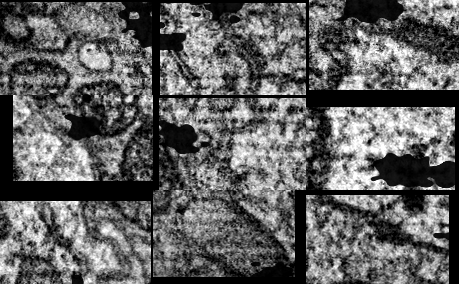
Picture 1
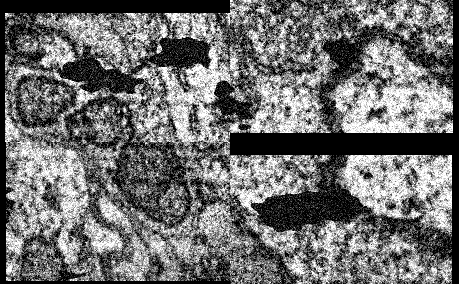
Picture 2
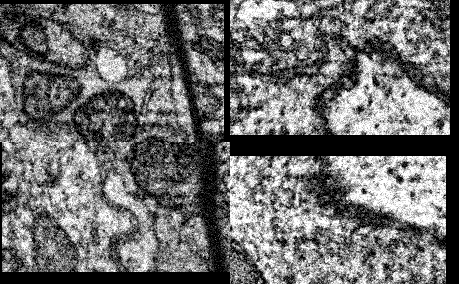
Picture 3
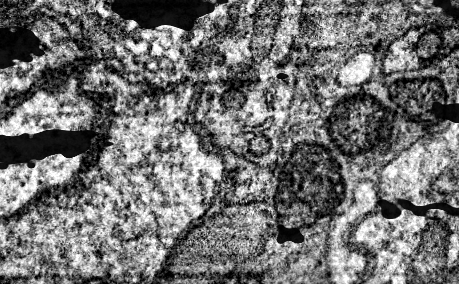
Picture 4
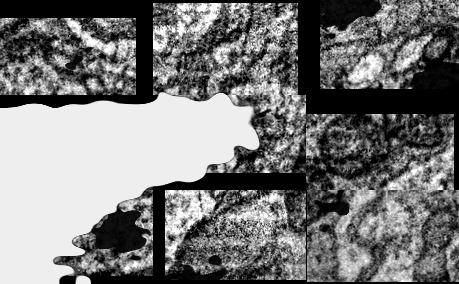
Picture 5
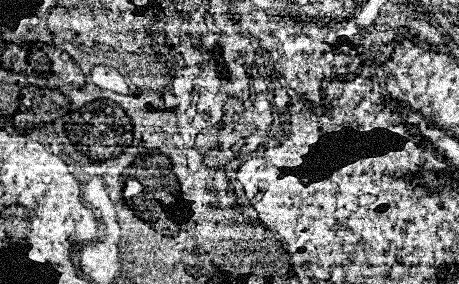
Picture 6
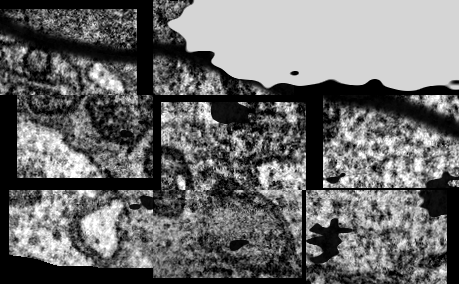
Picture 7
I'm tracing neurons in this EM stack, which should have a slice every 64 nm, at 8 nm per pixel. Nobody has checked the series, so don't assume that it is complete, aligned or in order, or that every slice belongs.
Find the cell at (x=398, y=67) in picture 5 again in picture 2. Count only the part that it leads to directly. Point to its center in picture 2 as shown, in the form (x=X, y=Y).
(x=56, y=53)

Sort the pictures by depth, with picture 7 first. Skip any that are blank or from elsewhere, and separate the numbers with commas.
7, 6, 5, 4, 3, 2, 1

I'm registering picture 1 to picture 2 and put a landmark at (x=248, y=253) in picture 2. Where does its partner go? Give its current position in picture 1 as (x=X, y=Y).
(x=243, y=233)

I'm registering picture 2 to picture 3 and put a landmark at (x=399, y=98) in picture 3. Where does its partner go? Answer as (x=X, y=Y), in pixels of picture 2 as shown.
(x=408, y=95)

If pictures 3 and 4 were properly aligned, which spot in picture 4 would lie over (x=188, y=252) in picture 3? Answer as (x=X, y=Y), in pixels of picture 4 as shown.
(x=289, y=268)

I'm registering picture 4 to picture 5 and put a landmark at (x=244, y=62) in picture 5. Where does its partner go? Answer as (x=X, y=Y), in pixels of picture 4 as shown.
(x=252, y=59)

